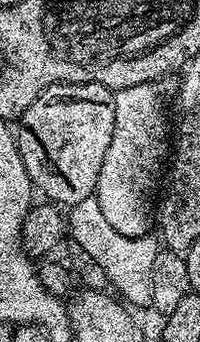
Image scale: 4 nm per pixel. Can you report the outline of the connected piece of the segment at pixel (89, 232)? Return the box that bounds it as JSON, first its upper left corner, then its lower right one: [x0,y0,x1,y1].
[68,196,160,308]

